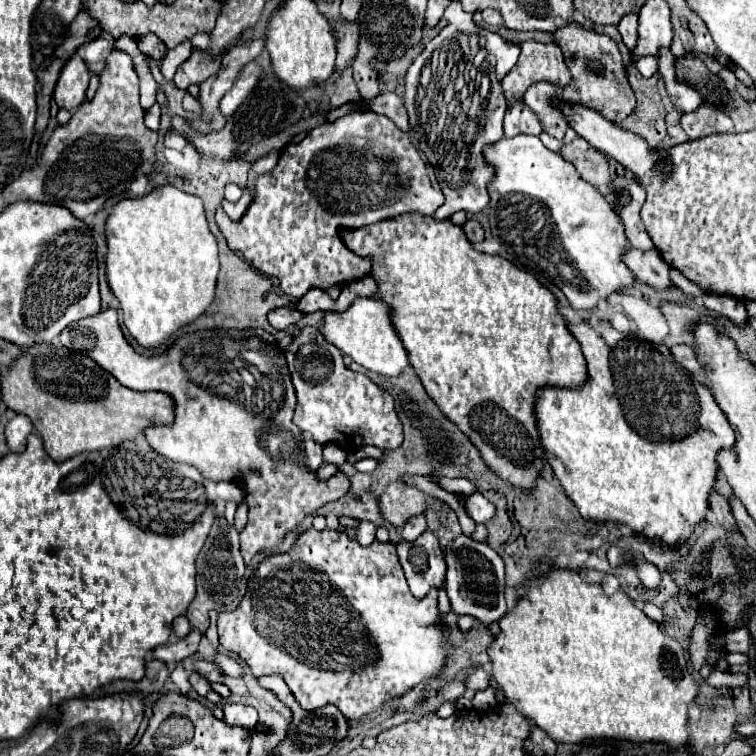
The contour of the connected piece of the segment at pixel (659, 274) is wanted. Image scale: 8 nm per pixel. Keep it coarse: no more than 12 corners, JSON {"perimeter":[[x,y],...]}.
{"perimeter":[[630,249],[626,265],[658,291],[672,287],[658,251]]}

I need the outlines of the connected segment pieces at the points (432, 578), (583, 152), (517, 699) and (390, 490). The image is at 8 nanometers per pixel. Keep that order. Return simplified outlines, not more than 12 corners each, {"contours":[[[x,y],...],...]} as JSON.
{"contours":[[[432,531],[398,543],[414,597],[444,585],[446,563]],[[586,139],[562,145],[560,155],[598,189],[610,185],[602,151]],[[578,569],[488,651],[558,743],[688,743],[684,649]],[[390,483],[380,497],[382,515],[394,527],[432,505],[446,523],[442,501],[420,489]]]}

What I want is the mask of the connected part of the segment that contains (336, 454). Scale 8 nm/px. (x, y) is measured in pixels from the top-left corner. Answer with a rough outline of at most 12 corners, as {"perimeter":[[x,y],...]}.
{"perimeter":[[335,443],[323,446],[325,463],[342,465],[347,453]]}

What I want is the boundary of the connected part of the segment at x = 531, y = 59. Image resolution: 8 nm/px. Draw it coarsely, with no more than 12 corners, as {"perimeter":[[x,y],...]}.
{"perimeter":[[524,41],[516,67],[502,79],[508,107],[538,81],[570,85],[556,43]]}

